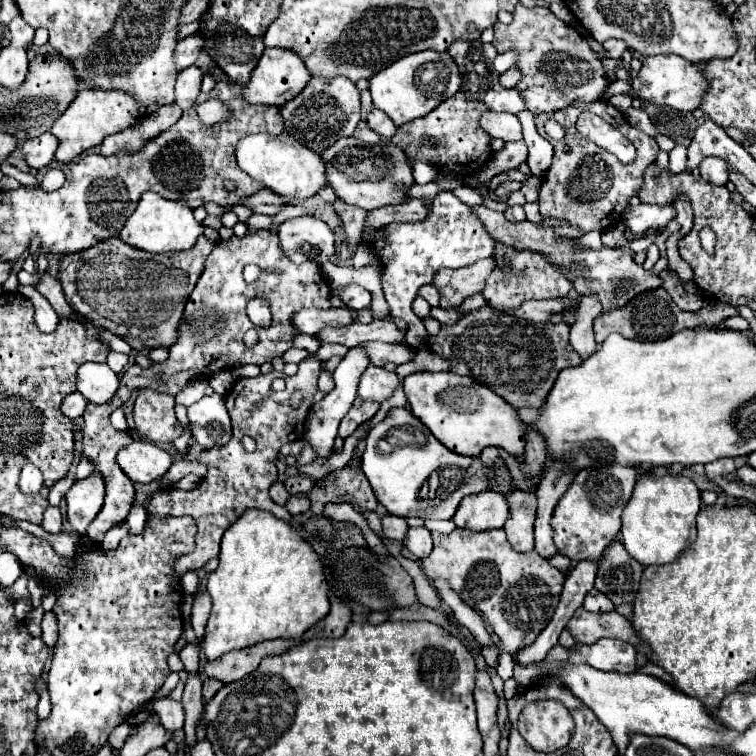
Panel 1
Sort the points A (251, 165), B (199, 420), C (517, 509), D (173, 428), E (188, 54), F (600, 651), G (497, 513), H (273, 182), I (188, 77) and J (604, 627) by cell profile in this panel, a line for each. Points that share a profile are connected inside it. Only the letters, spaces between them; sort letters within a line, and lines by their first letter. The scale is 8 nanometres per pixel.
A H
B
C
D
E
F
G
I
J

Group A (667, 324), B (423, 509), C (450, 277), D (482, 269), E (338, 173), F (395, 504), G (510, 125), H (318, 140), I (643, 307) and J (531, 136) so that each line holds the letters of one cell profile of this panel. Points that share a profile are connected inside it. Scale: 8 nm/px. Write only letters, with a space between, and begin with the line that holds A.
A I
B F
C D
E
G
H
J

